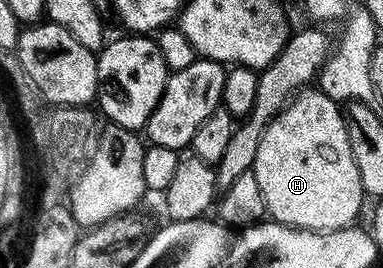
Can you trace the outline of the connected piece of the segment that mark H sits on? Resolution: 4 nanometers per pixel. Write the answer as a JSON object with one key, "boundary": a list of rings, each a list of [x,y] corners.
{"boundary":[[[319,89],[299,90],[297,94],[291,98],[290,102],[270,120],[270,123],[267,124],[264,133],[260,137],[260,149],[256,149],[256,161],[254,162],[252,170],[256,177],[256,182],[260,187],[260,193],[263,195],[265,214],[269,216],[273,222],[283,223],[289,227],[308,229],[309,231],[335,231],[341,227],[351,226],[351,224],[357,220],[354,218],[362,211],[364,196],[362,194],[362,186],[360,185],[360,173],[357,172],[356,161],[352,157],[352,145],[348,145],[348,129],[344,125],[342,107]]]}

